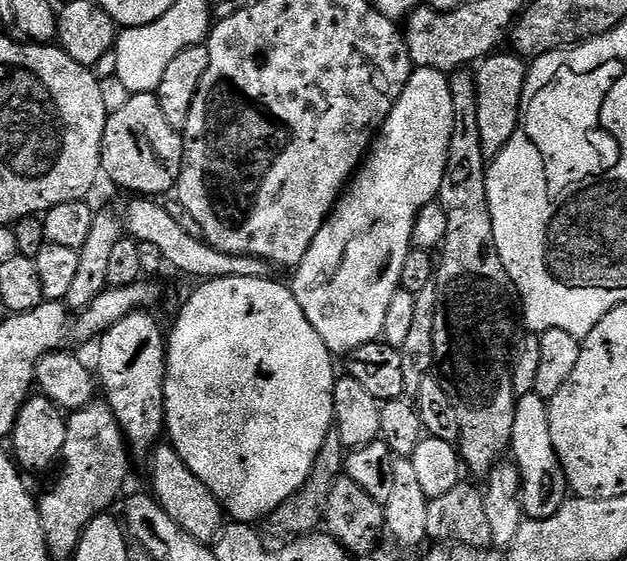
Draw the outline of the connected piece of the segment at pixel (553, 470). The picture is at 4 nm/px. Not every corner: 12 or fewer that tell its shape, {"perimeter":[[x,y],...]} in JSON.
{"perimeter":[[517,400],[509,446],[523,516],[557,513],[570,490],[550,443],[548,406]]}

